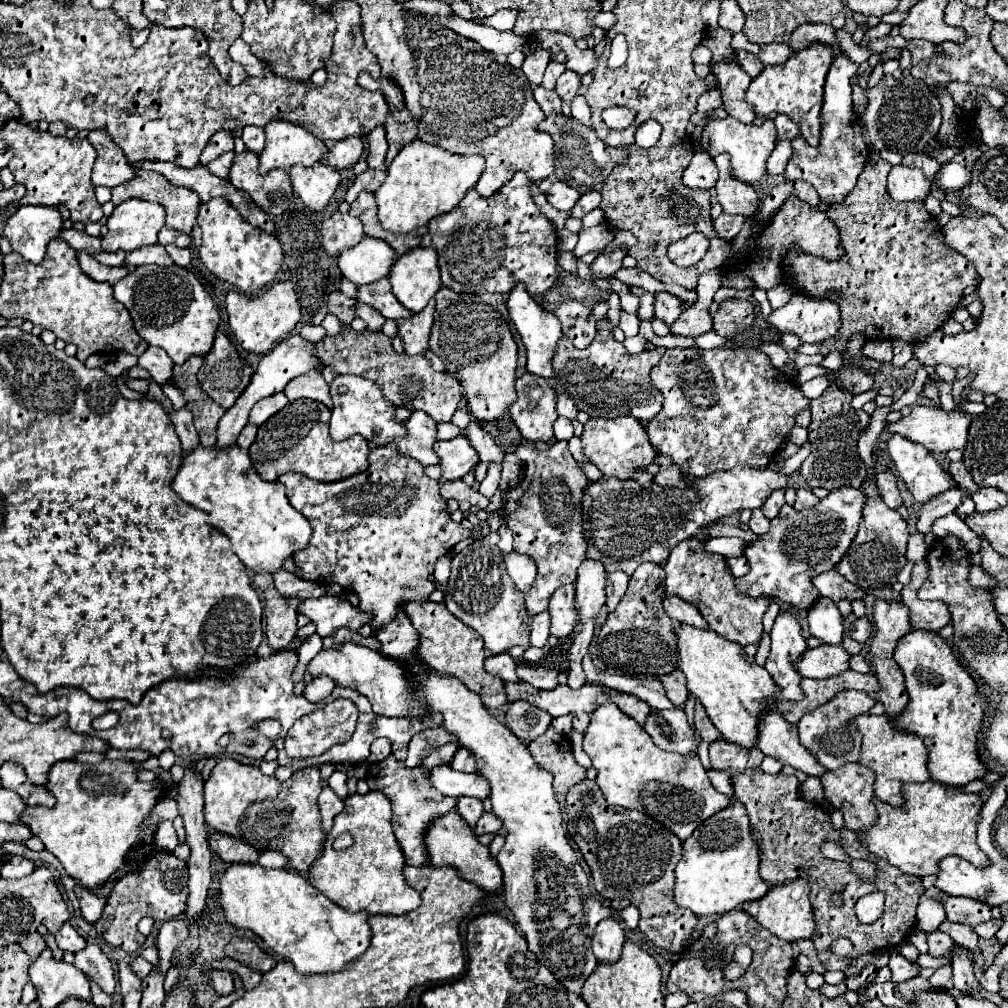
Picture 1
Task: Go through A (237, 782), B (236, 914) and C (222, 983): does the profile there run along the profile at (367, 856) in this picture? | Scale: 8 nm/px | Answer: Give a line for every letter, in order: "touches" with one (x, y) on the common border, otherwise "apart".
A: touches (317, 857)
B: touches (333, 901)
C: apart

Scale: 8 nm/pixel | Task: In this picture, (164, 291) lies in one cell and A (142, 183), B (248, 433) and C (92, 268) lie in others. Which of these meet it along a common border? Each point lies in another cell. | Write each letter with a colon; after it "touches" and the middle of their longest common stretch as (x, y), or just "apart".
A: apart
B: apart
C: touches (122, 278)

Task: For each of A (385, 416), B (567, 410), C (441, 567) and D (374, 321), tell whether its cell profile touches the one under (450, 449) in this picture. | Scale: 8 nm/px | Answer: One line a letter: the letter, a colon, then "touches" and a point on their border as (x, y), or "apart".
A: apart
B: apart
C: apart
D: apart

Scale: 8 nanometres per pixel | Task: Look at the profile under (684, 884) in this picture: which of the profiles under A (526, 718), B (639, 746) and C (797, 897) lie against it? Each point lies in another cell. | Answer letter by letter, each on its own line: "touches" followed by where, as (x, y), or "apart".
A: apart
B: touches (707, 819)
C: touches (756, 899)

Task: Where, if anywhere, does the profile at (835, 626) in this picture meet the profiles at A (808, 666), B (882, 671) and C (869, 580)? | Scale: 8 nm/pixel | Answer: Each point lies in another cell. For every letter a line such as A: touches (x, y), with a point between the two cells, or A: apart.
A: touches (831, 643)
B: apart
C: apart

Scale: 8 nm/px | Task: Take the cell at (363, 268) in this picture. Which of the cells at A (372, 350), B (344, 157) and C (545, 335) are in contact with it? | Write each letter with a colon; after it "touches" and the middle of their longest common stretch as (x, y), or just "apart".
A: apart
B: apart
C: apart

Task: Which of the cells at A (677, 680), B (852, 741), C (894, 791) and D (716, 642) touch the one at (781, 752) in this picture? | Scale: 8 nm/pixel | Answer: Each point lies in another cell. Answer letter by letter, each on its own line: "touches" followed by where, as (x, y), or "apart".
A: apart
B: touches (808, 749)
C: apart
D: touches (758, 726)

